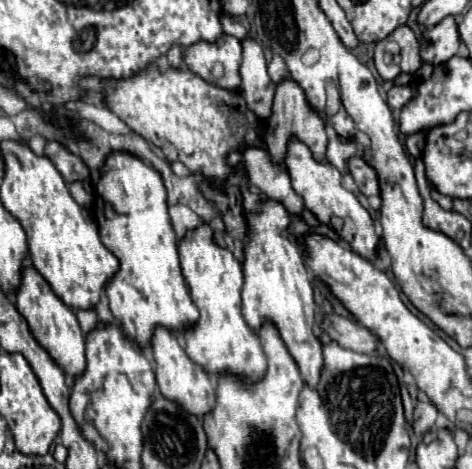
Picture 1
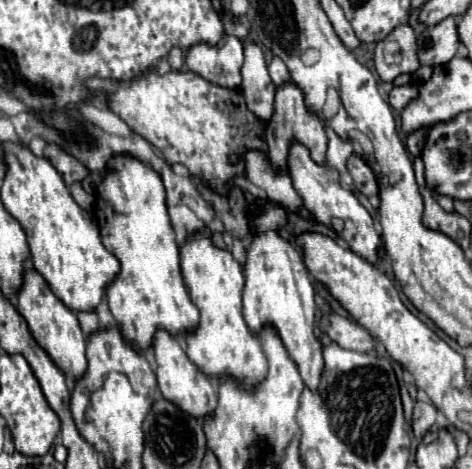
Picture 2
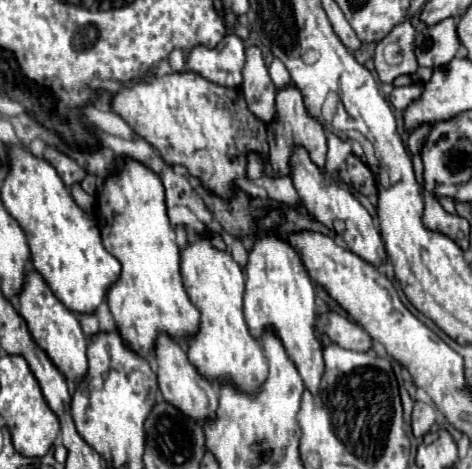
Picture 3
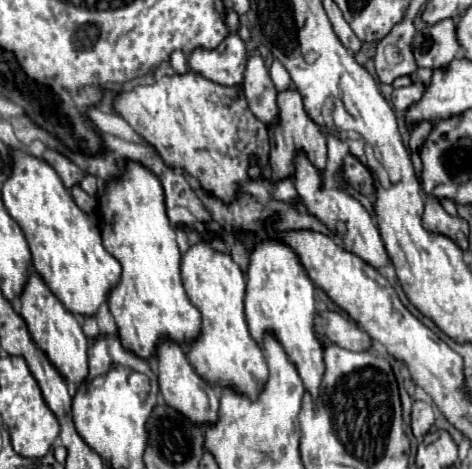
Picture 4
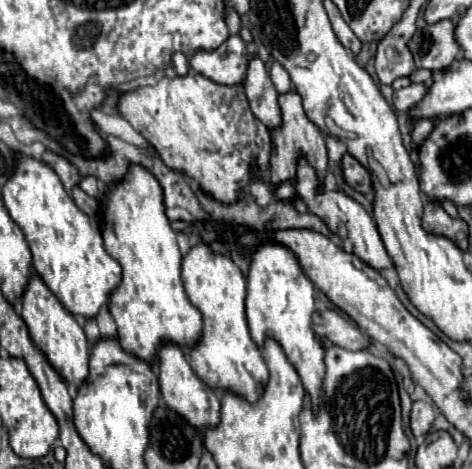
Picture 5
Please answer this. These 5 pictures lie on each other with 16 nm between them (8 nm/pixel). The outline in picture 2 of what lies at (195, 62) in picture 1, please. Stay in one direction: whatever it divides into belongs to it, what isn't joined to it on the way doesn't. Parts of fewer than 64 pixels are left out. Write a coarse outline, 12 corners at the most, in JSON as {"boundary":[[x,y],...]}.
{"boundary":[[228,36],[196,44],[188,70],[224,88],[240,86],[244,44]]}

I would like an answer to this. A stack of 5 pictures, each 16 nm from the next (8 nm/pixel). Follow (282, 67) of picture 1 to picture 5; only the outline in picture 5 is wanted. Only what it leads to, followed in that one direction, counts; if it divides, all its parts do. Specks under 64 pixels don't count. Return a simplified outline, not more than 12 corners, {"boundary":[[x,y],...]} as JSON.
{"boundary":[[278,62],[270,78],[280,94],[292,92],[290,76]]}

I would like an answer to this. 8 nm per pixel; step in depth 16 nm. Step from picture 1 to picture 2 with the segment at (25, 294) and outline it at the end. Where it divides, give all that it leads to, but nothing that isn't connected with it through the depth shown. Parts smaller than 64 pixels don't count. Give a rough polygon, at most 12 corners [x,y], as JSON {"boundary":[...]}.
{"boundary":[[36,270],[18,312],[40,348],[74,382],[86,374],[86,336]]}

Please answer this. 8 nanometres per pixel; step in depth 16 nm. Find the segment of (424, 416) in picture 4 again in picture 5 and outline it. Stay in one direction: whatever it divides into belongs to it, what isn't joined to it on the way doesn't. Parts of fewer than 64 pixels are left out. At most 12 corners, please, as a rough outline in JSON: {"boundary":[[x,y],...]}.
{"boundary":[[414,402],[414,436],[430,432],[436,412],[430,402]]}

